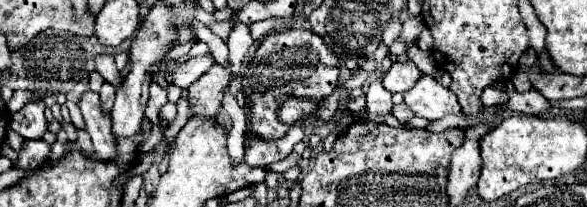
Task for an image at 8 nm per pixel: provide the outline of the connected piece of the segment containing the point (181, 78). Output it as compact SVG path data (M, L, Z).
M213 56L189 58L189 60L183 62L177 70L173 70L173 74L171 74L173 84L177 84L177 86L181 86L181 88L187 88L191 82L195 82L195 78L199 78L201 74L205 74L213 62L215 62Z

